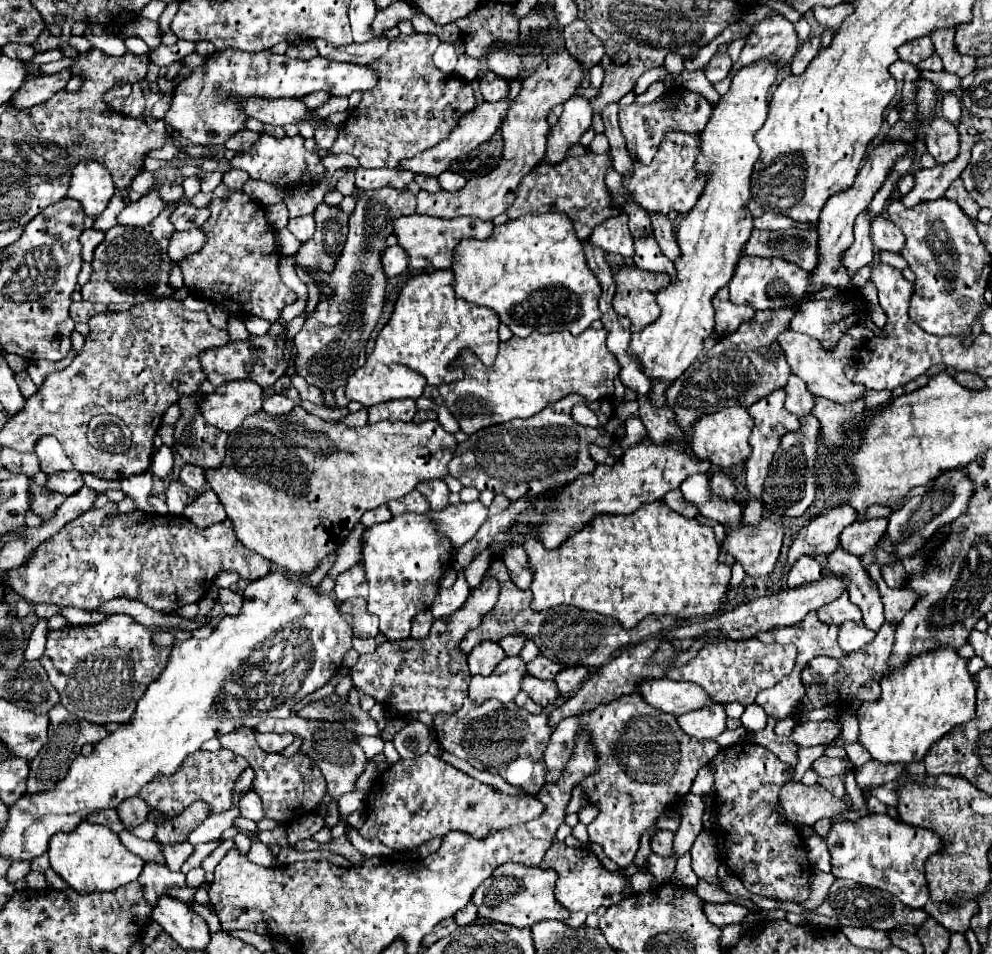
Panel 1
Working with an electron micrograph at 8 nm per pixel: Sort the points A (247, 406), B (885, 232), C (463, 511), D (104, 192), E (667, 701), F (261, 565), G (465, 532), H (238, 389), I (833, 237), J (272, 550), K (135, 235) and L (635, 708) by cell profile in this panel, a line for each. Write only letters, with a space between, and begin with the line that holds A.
A H
B
C G
D
E
F
I
J
K
L

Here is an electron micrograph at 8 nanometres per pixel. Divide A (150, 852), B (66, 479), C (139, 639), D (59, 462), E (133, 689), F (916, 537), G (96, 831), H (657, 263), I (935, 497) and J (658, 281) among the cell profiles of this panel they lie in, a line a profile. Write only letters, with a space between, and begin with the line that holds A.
A
B
C E
D
F I
G
H
J

